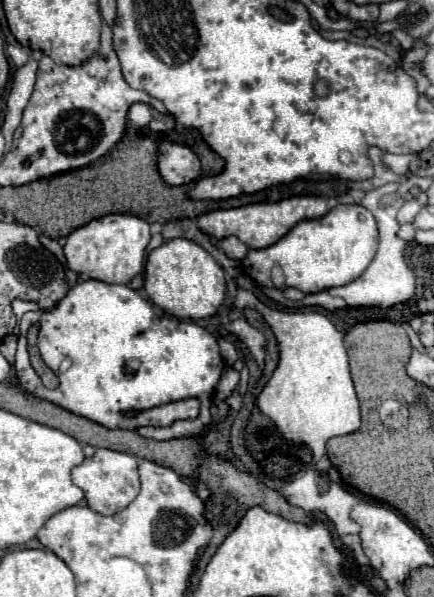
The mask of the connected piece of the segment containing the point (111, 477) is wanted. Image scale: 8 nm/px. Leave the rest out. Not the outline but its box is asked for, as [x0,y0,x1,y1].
[72,449,140,515]

